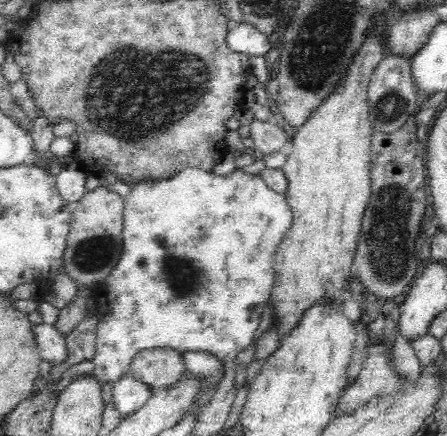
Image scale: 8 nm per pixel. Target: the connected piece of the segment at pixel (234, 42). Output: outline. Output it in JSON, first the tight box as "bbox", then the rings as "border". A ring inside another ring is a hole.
{"bbox":[228,24,271,57],"border":[[[240,24],[230,29],[228,38],[230,47],[250,57],[265,56],[271,50],[271,42],[260,29],[250,24]]]}

